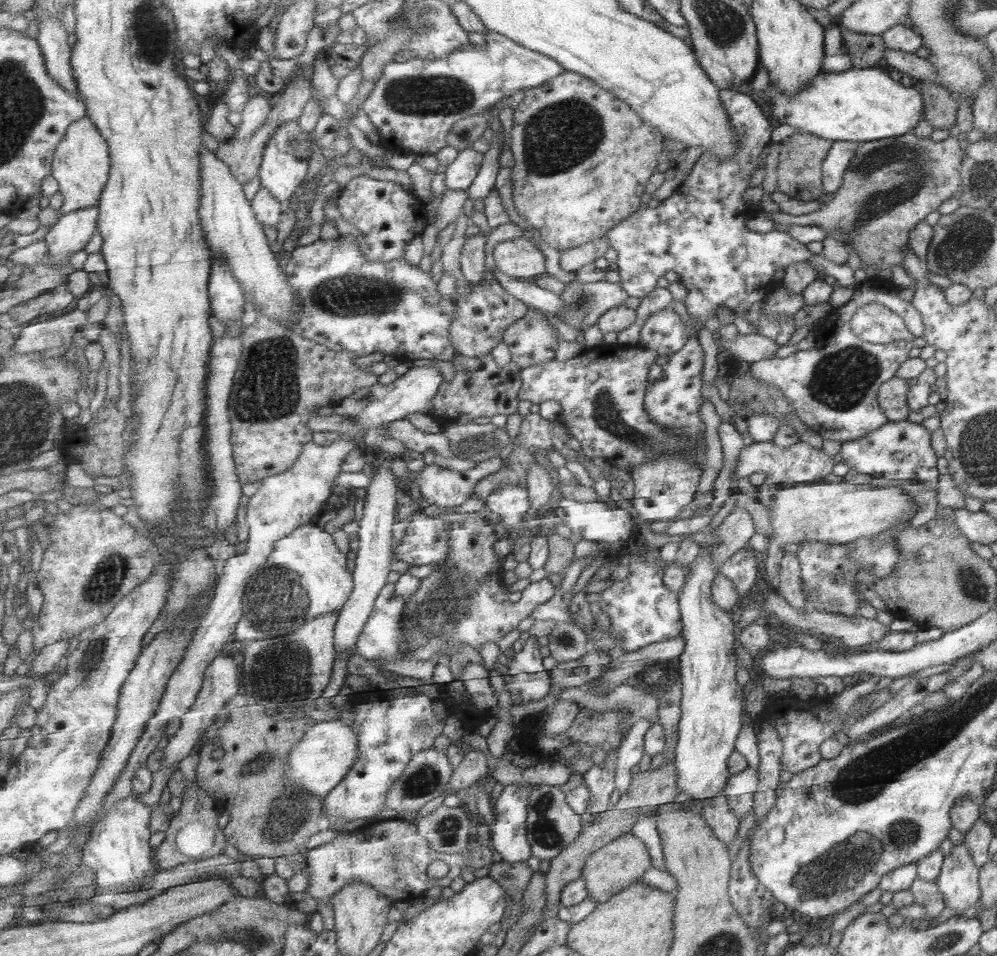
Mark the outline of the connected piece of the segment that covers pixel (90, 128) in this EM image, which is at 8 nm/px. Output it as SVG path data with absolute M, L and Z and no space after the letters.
M89 116L70 126L55 158L54 176L60 181L63 205L60 212L70 214L100 205L113 169L109 139Z

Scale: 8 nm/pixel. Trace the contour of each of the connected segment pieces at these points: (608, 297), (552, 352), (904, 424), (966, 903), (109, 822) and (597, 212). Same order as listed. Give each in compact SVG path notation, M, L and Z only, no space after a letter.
M575 280L560 297L564 299L564 308L558 312L558 318L582 332L597 324L604 312L624 305L629 294L619 283L604 280L580 283Z
M530 309L530 313L521 321L518 321L506 332L505 344L511 347L514 355L514 362L518 362L522 369L538 364L546 364L556 360L558 348L560 348L559 332L557 332L554 322L544 314L544 311Z
M908 419L886 421L879 429L843 442L839 452L851 472L883 480L911 480L928 486L932 492L938 490L940 475L936 465L939 458L931 445L931 432L920 423Z
M964 842L954 844L950 855L944 858L935 882L946 906L952 908L956 917L960 917L966 908L977 905L980 898L979 868Z
M138 792L132 793L93 828L92 838L84 848L83 860L98 874L98 891L142 889L152 883L152 877L160 874L162 868L157 861L157 848L152 846L154 810L155 807L146 806L144 800L140 802Z
M566 71L564 74L554 78L553 81L545 85L526 90L526 96L518 105L515 113L515 124L511 134L511 146L516 154L518 165L514 170L514 203L521 216L541 233L541 238L550 247L560 252L576 249L578 246L586 245L588 242L605 237L614 226L626 221L626 218L633 217L633 214L640 210L641 196L645 194L646 185L650 177L656 171L658 163L663 159L662 150L664 147L665 136L654 126L644 122L641 115L638 114L628 102L624 102L608 91L605 87L594 82L593 79L586 78L585 75L578 72Z

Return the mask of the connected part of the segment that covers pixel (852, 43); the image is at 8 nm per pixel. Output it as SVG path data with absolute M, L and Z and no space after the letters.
M841 25L840 35L844 49L852 57L853 67L868 68L883 64L885 46L881 36L850 32Z

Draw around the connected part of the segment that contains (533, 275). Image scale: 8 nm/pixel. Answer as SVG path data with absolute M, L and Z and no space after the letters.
M525 237L500 243L496 246L494 255L501 272L523 279L525 282L536 283L542 274L547 274L548 272L548 266L546 266L548 264L548 256L532 240L528 240Z

